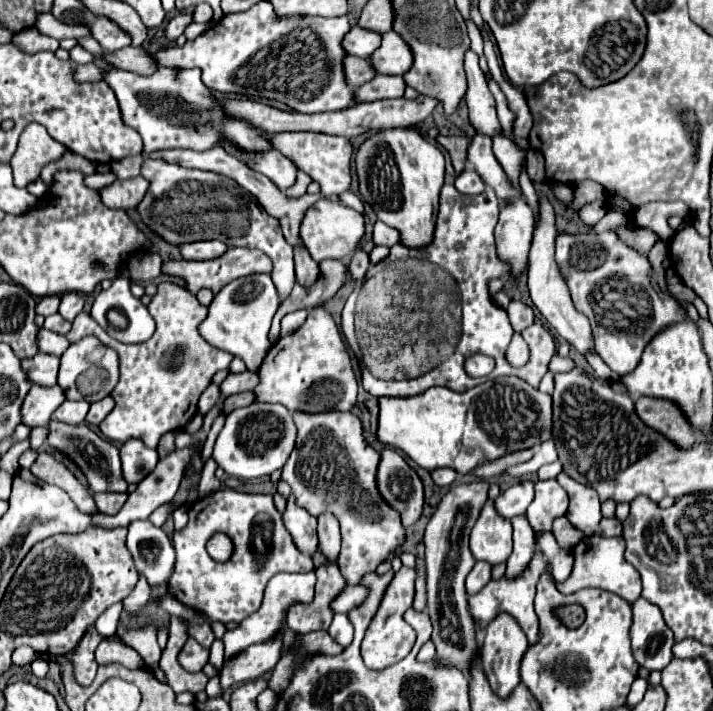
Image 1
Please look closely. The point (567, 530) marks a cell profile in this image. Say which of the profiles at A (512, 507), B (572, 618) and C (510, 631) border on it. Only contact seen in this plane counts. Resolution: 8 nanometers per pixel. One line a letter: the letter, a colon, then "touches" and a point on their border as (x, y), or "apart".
A: apart
B: apart
C: apart

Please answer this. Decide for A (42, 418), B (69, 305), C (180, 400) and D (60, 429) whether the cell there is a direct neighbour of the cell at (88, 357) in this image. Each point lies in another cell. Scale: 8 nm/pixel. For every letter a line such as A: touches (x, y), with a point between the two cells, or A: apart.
A: touches (62, 390)
B: apart
C: touches (109, 347)
D: apart

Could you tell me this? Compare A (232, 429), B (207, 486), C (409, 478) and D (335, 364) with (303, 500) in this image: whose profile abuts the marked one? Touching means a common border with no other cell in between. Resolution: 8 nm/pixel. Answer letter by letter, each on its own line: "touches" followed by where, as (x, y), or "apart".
A: touches (294, 440)
B: apart
C: touches (383, 496)
D: touches (322, 411)

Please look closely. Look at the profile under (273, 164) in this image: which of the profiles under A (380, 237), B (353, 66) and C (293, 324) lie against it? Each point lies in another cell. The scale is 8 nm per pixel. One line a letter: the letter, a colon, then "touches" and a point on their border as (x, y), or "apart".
A: apart
B: apart
C: apart

